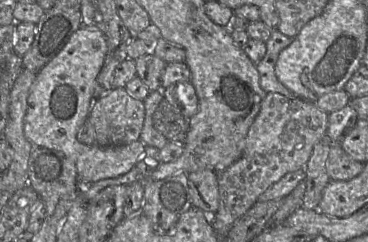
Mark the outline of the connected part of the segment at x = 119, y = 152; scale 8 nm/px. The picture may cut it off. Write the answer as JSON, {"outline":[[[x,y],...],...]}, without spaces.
{"outline":[[[80,27],[63,49],[38,70],[27,98],[25,138],[32,145],[59,150],[70,157],[75,162],[81,183],[94,183],[124,175],[135,168],[145,154],[146,144],[140,140],[113,147],[87,145],[78,140],[79,128],[88,118],[91,105],[97,98],[96,80],[106,55],[104,34],[96,27]]]}

